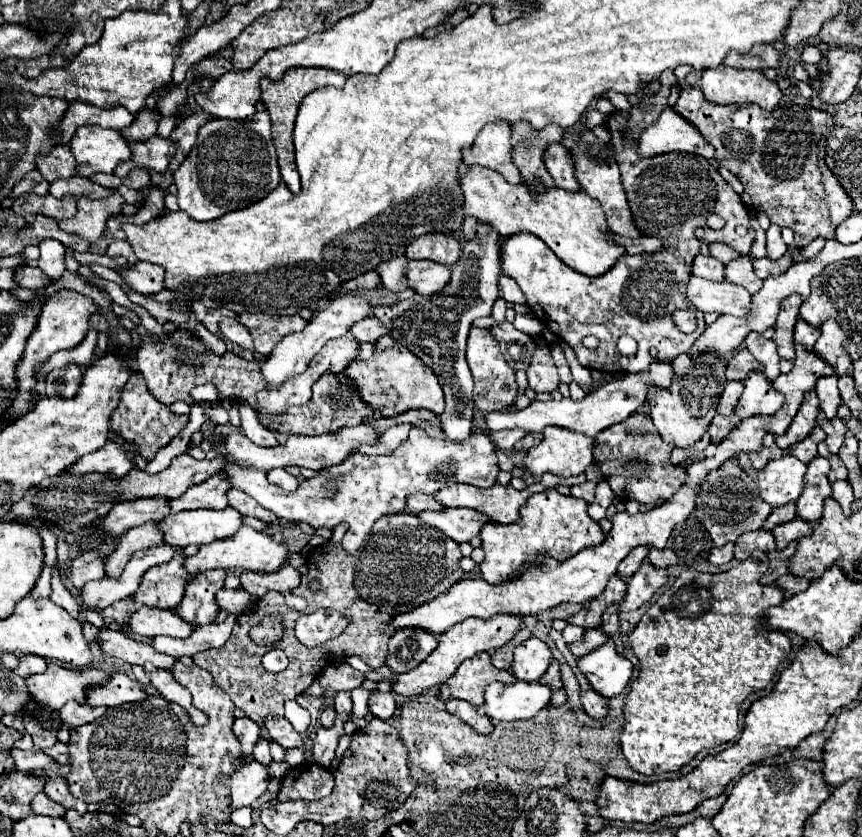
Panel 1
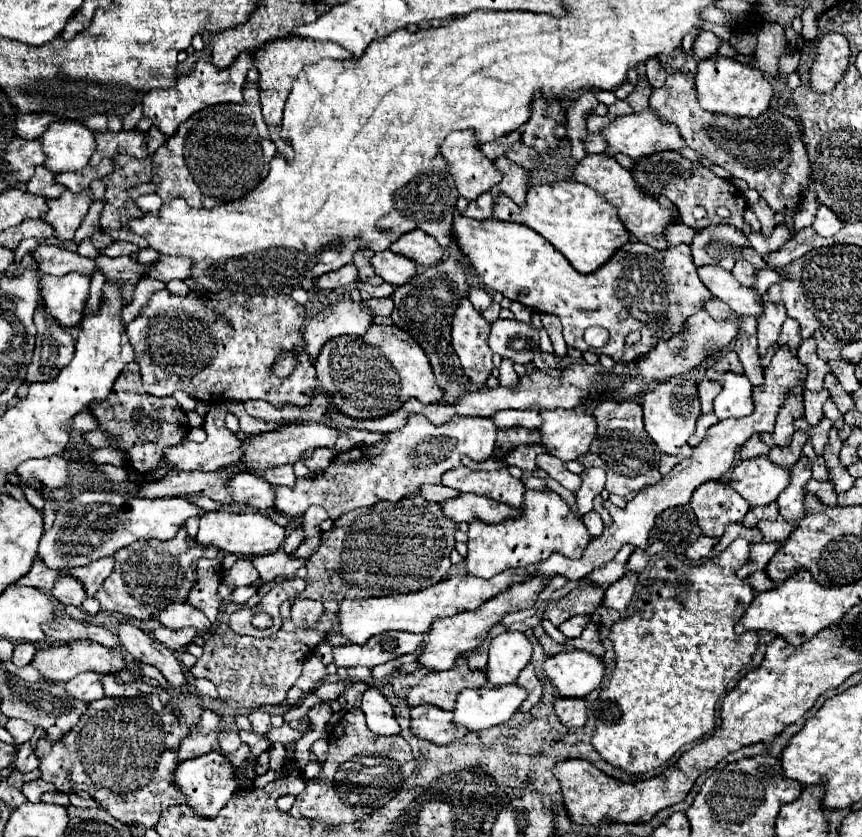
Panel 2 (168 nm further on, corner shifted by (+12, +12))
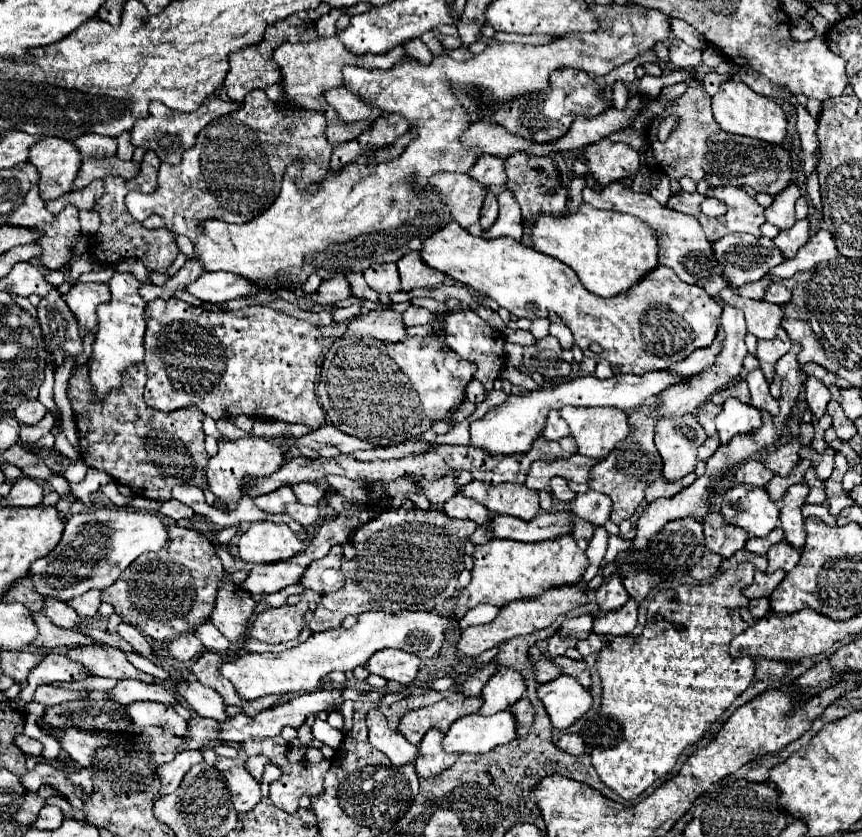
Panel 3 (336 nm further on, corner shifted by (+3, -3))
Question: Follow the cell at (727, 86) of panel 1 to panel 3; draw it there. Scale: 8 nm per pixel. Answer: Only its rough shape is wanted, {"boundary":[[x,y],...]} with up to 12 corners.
{"boundary":[[742,81],[712,97],[728,133],[782,145],[786,115]]}

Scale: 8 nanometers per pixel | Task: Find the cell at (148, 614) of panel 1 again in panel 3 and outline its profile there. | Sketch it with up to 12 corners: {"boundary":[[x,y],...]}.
{"boundary":[[210,621],[194,635],[214,653],[228,653],[230,641]]}

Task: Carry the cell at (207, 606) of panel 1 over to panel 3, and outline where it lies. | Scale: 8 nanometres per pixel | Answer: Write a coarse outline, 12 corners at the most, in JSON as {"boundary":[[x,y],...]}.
{"boundary":[[228,581],[218,589],[212,625],[230,641],[231,650],[278,653],[312,635],[267,644],[249,638],[256,601]]}

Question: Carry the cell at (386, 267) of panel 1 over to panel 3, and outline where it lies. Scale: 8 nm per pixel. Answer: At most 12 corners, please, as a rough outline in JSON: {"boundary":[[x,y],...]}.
{"boundary":[[360,273],[346,275],[350,293],[358,299],[378,301]]}

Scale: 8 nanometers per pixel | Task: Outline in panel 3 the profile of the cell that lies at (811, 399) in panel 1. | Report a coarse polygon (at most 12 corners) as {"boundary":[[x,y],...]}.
{"boundary":[[800,439],[768,453],[770,471],[786,477],[800,461]]}

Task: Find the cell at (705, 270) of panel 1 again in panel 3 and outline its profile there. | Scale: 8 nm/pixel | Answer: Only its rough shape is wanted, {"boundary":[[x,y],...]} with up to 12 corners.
{"boundary":[[732,233],[714,253],[732,287],[782,263],[768,237]]}

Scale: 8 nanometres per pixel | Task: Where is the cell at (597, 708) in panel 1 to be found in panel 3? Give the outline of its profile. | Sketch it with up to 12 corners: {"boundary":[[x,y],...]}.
{"boundary":[[562,733],[558,749],[572,757],[584,753],[582,737],[576,733]]}

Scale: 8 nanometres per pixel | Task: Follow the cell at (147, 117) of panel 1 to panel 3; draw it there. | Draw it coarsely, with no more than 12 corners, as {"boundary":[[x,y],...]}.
{"boundary":[[82,135],[74,147],[84,157],[112,157],[116,139]]}

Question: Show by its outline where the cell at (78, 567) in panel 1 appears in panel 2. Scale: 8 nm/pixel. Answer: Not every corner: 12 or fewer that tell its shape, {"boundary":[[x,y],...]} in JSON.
{"boundary":[[35,558],[19,584],[51,590],[63,572],[53,572]]}

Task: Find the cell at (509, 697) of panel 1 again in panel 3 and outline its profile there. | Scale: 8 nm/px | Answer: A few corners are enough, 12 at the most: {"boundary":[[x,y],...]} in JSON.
{"boundary":[[510,711],[466,715],[442,739],[446,753],[488,753],[516,737]]}

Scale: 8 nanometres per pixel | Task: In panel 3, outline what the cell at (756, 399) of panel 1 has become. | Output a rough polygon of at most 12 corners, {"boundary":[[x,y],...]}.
{"boundary":[[726,399],[716,427],[720,443],[750,435],[762,413],[738,399]]}

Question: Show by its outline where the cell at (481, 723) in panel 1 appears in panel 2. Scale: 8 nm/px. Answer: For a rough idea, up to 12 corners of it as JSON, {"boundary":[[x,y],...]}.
{"boundary":[[433,704],[411,710],[415,736],[435,744],[469,732],[453,726],[453,712]]}

